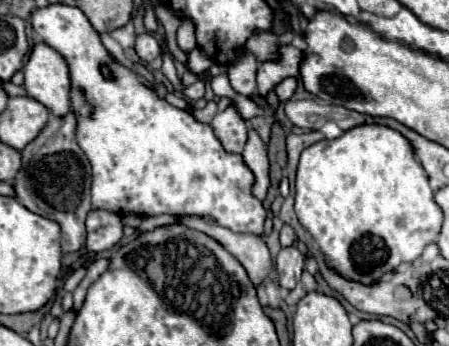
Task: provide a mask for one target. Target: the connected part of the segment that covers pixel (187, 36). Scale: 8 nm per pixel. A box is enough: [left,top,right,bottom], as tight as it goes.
[177,20,197,54]

